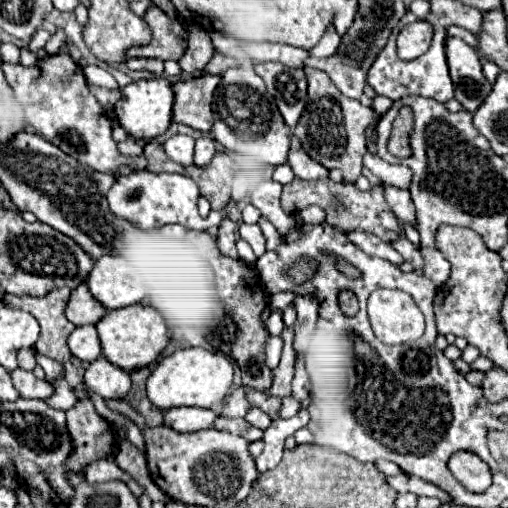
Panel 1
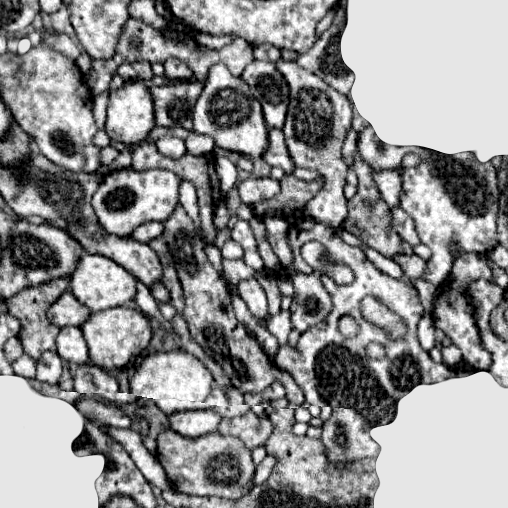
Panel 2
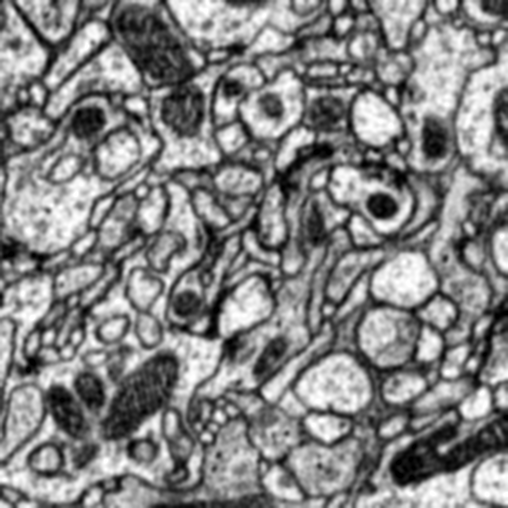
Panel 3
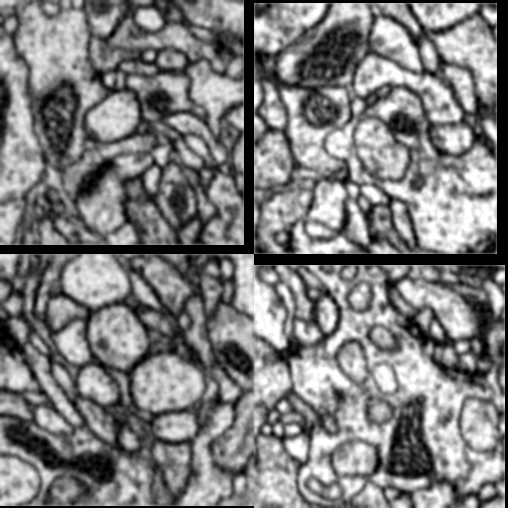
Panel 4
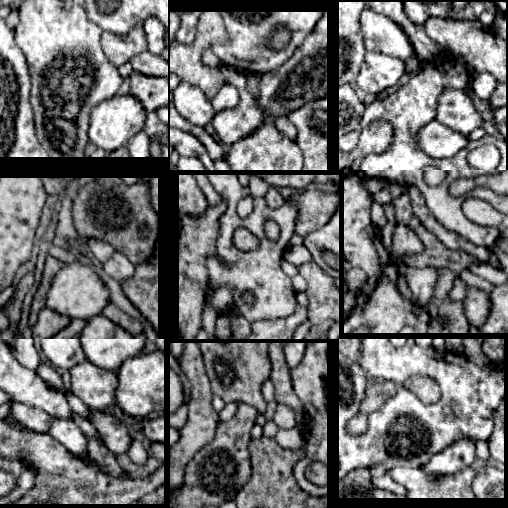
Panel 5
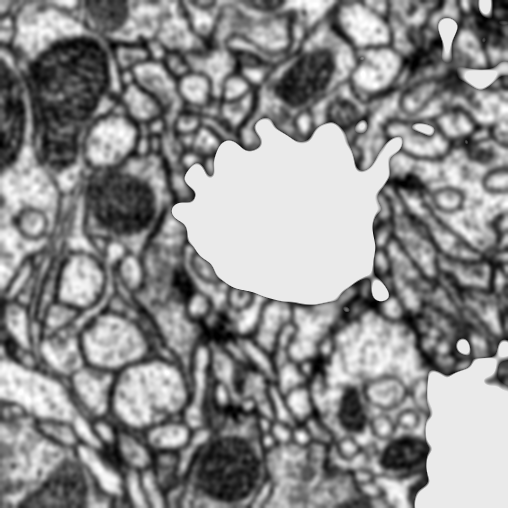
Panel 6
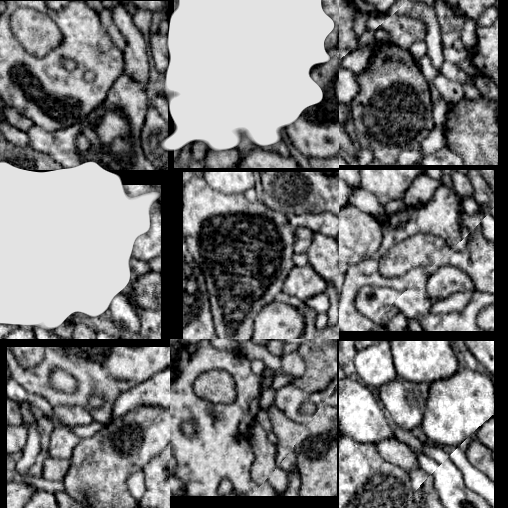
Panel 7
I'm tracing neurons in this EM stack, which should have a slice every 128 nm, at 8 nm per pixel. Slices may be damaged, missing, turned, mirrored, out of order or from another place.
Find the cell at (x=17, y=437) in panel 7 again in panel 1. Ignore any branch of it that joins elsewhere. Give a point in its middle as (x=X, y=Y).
(x=242, y=97)

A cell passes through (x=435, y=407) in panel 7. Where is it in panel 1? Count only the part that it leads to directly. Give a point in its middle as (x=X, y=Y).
(x=193, y=378)

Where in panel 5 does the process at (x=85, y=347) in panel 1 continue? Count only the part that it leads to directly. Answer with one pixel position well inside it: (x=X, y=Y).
(x=61, y=346)

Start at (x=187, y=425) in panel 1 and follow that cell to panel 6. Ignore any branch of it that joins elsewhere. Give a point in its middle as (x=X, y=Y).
(x=170, y=437)

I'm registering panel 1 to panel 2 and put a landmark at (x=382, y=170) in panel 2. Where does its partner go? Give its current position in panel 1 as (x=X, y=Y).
(x=392, y=169)

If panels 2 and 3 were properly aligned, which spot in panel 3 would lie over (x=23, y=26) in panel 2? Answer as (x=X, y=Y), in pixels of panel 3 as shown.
(x=474, y=25)

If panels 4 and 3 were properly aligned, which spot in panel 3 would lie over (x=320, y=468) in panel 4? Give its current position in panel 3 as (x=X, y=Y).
(x=183, y=457)

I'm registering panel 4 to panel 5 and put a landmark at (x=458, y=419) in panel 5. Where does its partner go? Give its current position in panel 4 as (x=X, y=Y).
(x=458, y=440)

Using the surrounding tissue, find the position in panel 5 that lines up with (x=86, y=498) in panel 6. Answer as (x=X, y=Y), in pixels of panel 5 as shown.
(x=81, y=493)

